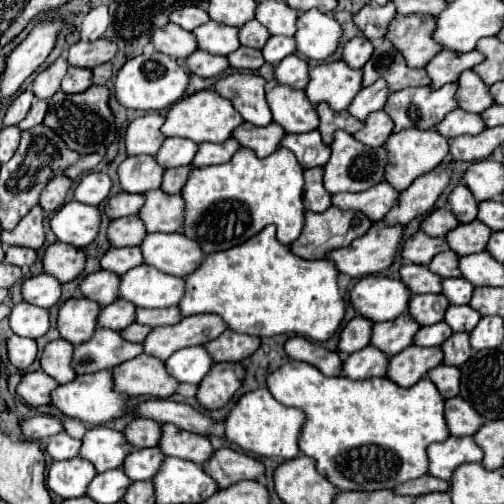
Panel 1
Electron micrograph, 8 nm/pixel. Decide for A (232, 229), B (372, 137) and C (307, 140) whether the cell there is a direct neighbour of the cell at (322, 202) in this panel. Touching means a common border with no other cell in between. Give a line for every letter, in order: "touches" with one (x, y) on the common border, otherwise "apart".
A: touches (302, 190)
B: apart
C: touches (313, 166)

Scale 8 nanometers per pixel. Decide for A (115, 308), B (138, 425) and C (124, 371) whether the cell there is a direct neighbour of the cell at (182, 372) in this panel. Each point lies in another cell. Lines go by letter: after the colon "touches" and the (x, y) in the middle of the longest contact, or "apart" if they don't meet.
A: apart
B: apart
C: touches (168, 374)

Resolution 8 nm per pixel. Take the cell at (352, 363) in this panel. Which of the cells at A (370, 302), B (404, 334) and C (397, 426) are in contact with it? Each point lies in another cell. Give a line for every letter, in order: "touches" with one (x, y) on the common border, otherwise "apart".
A: apart
B: touches (379, 350)
C: touches (362, 378)

